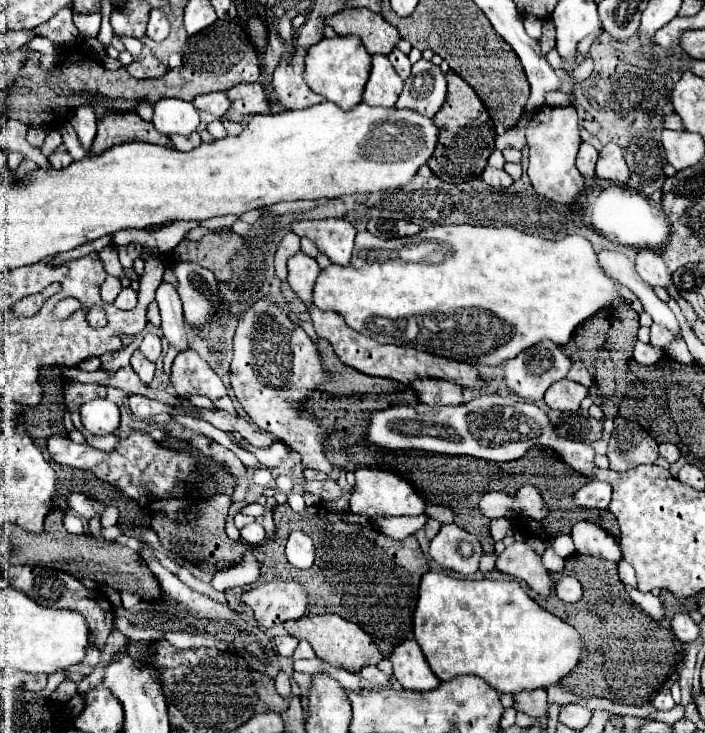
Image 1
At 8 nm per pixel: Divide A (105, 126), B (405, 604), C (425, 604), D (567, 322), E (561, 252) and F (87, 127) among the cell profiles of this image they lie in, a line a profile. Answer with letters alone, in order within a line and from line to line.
A
B
C
D E
F

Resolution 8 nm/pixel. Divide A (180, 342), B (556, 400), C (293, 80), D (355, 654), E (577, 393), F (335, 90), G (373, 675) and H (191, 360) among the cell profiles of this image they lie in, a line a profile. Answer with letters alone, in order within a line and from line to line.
A
B E
C
D
F
G
H

